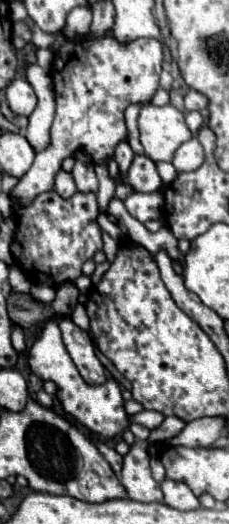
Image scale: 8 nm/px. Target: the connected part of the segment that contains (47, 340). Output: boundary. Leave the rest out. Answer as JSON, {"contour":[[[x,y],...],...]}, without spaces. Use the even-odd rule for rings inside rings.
{"contour":[[[50,321],[44,329],[42,329],[42,335],[34,341],[32,349],[30,349],[30,369],[36,377],[40,377],[42,381],[54,381],[58,385],[58,399],[66,411],[66,415],[70,415],[72,419],[76,419],[82,427],[86,427],[88,431],[104,437],[104,439],[110,439],[114,435],[120,435],[130,423],[140,423],[144,425],[146,429],[156,429],[164,417],[162,413],[154,413],[154,411],[146,411],[146,413],[138,413],[134,417],[128,417],[126,411],[124,411],[124,399],[122,399],[122,391],[118,382],[114,379],[109,379],[106,383],[101,385],[88,385],[76,365],[72,363],[62,339],[60,339],[60,329],[58,329],[58,323],[56,321]]]}

